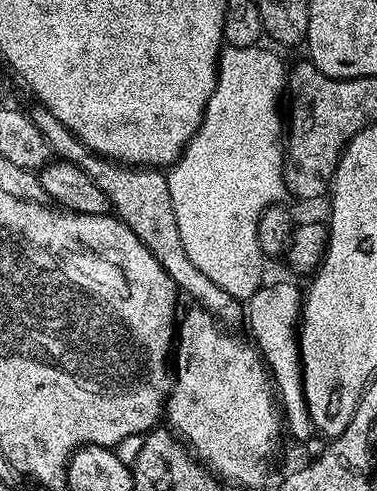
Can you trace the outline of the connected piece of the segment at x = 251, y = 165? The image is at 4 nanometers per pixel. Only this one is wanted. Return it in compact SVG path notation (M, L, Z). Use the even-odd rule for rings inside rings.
M227 45L219 54L219 73L215 77L215 90L211 92L209 103L203 112L203 122L197 127L197 131L189 139L189 143L183 146L183 154L179 160L166 170L167 182L169 183L169 199L173 199L173 215L177 215L177 231L181 231L181 243L185 255L193 259L193 267L201 271L208 279L213 279L221 291L227 291L238 301L247 302L253 294L258 291L262 285L261 254L259 244L257 243L257 223L259 217L266 211L270 205L278 205L288 196L287 184L283 178L283 150L285 137L285 121L281 116L281 105L279 109L279 100L282 102L287 88L288 66L283 66L283 61L274 53L276 50L263 49L259 45L253 47L233 47Z

